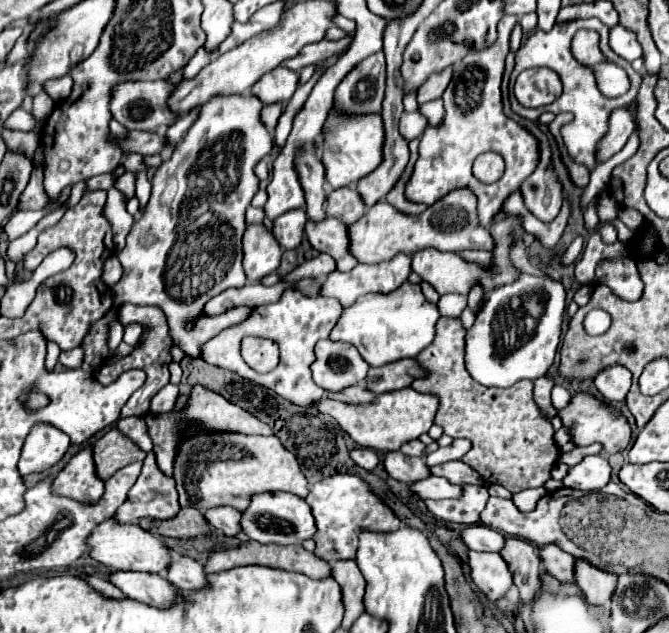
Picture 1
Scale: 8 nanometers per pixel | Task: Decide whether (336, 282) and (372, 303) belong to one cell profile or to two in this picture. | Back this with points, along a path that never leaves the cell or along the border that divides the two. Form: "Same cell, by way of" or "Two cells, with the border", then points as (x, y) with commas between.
Two cells, with the border (343, 309), (349, 309), (364, 294), (378, 293), (384, 295), (394, 293), (398, 291), (402, 284), (408, 281)

